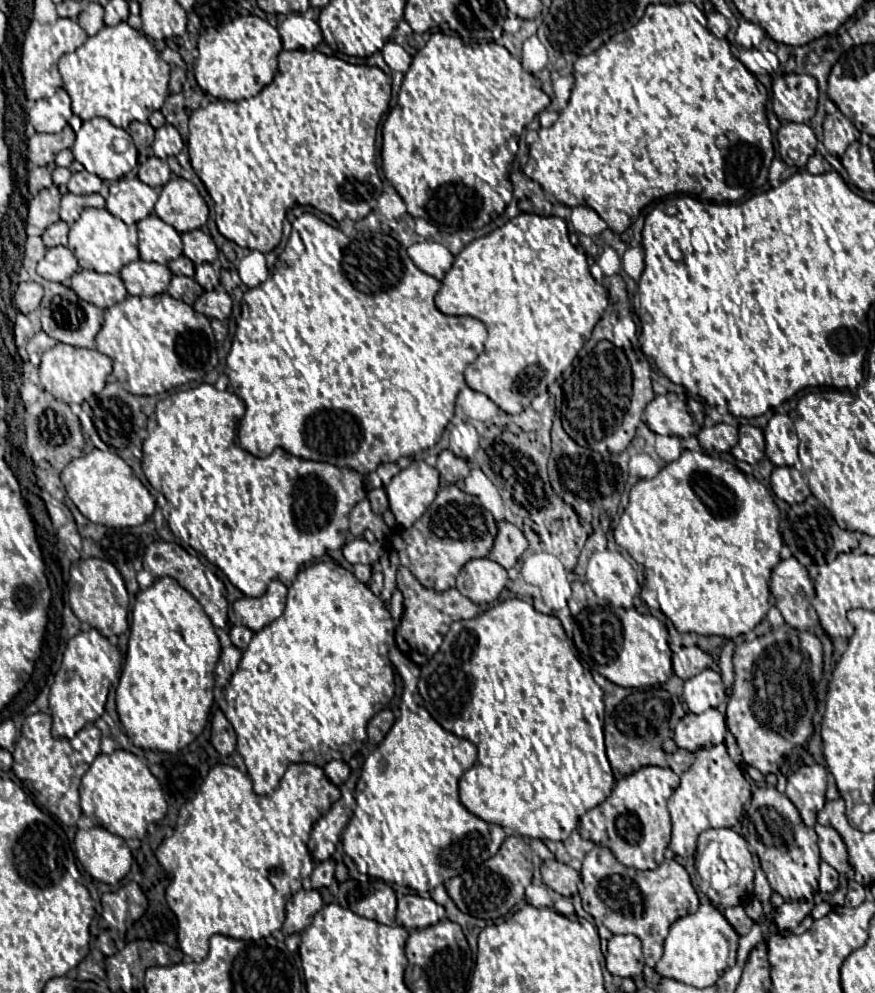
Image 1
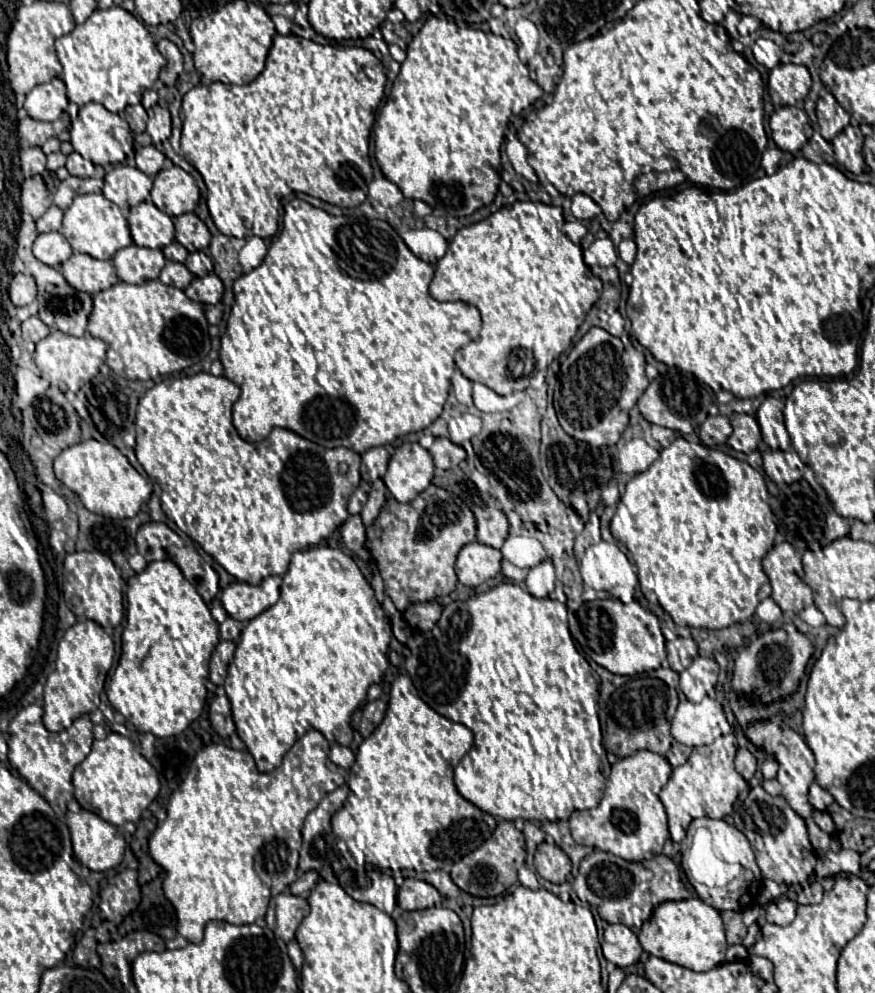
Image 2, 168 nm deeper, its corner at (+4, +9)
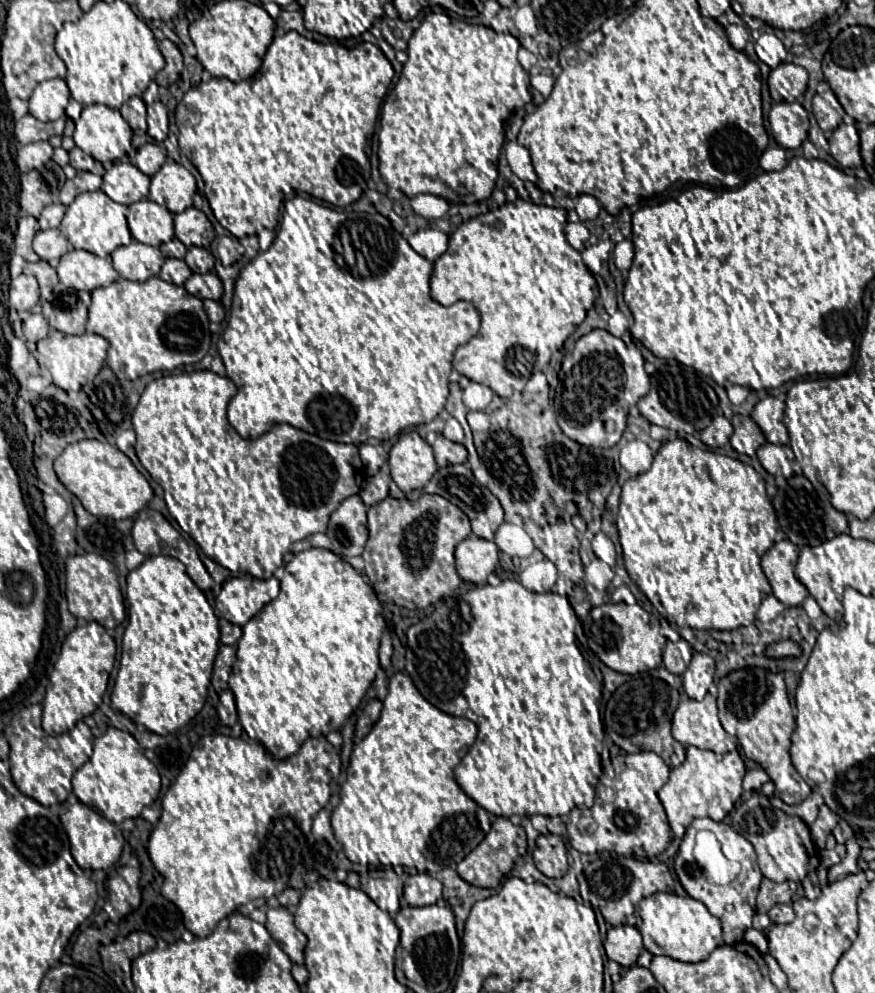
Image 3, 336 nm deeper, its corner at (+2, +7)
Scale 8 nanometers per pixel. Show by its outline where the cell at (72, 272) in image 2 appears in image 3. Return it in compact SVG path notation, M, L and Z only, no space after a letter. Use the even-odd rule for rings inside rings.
M70 250L60 258L58 278L66 288L92 292L118 280L110 258L100 258L86 250Z

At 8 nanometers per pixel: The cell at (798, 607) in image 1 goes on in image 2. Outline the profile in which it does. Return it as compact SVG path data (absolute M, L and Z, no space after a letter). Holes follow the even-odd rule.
M788 542L774 546L762 566L772 584L772 598L784 614L798 614L812 604L812 590L804 584L802 554Z

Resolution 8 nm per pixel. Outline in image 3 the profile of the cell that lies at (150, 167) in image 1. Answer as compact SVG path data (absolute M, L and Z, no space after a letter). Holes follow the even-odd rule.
M144 144L140 150L138 150L138 156L136 156L136 166L148 174L148 176L154 176L162 164L166 162L166 154L162 152L160 146L156 144Z

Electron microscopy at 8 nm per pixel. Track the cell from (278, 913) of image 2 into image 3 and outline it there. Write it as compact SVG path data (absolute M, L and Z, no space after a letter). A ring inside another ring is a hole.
M268 908L266 916L266 928L270 936L280 944L280 948L290 956L292 962L304 964L306 936L294 926L294 916L288 912L288 908Z

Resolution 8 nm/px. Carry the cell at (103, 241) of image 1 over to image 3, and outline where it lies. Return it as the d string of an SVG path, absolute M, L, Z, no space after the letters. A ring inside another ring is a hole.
M102 190L84 192L84 194L78 194L76 200L66 208L66 216L60 224L60 230L68 236L74 248L82 248L100 258L106 258L118 246L126 246L132 242L132 234L130 234L126 214L124 214L127 209L127 206L116 204L114 200L104 196Z

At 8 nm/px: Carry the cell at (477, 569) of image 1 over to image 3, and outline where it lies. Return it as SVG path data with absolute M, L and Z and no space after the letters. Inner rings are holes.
M468 536L456 546L456 570L464 582L484 584L488 574L498 566L498 548L494 542L488 542L478 536Z

